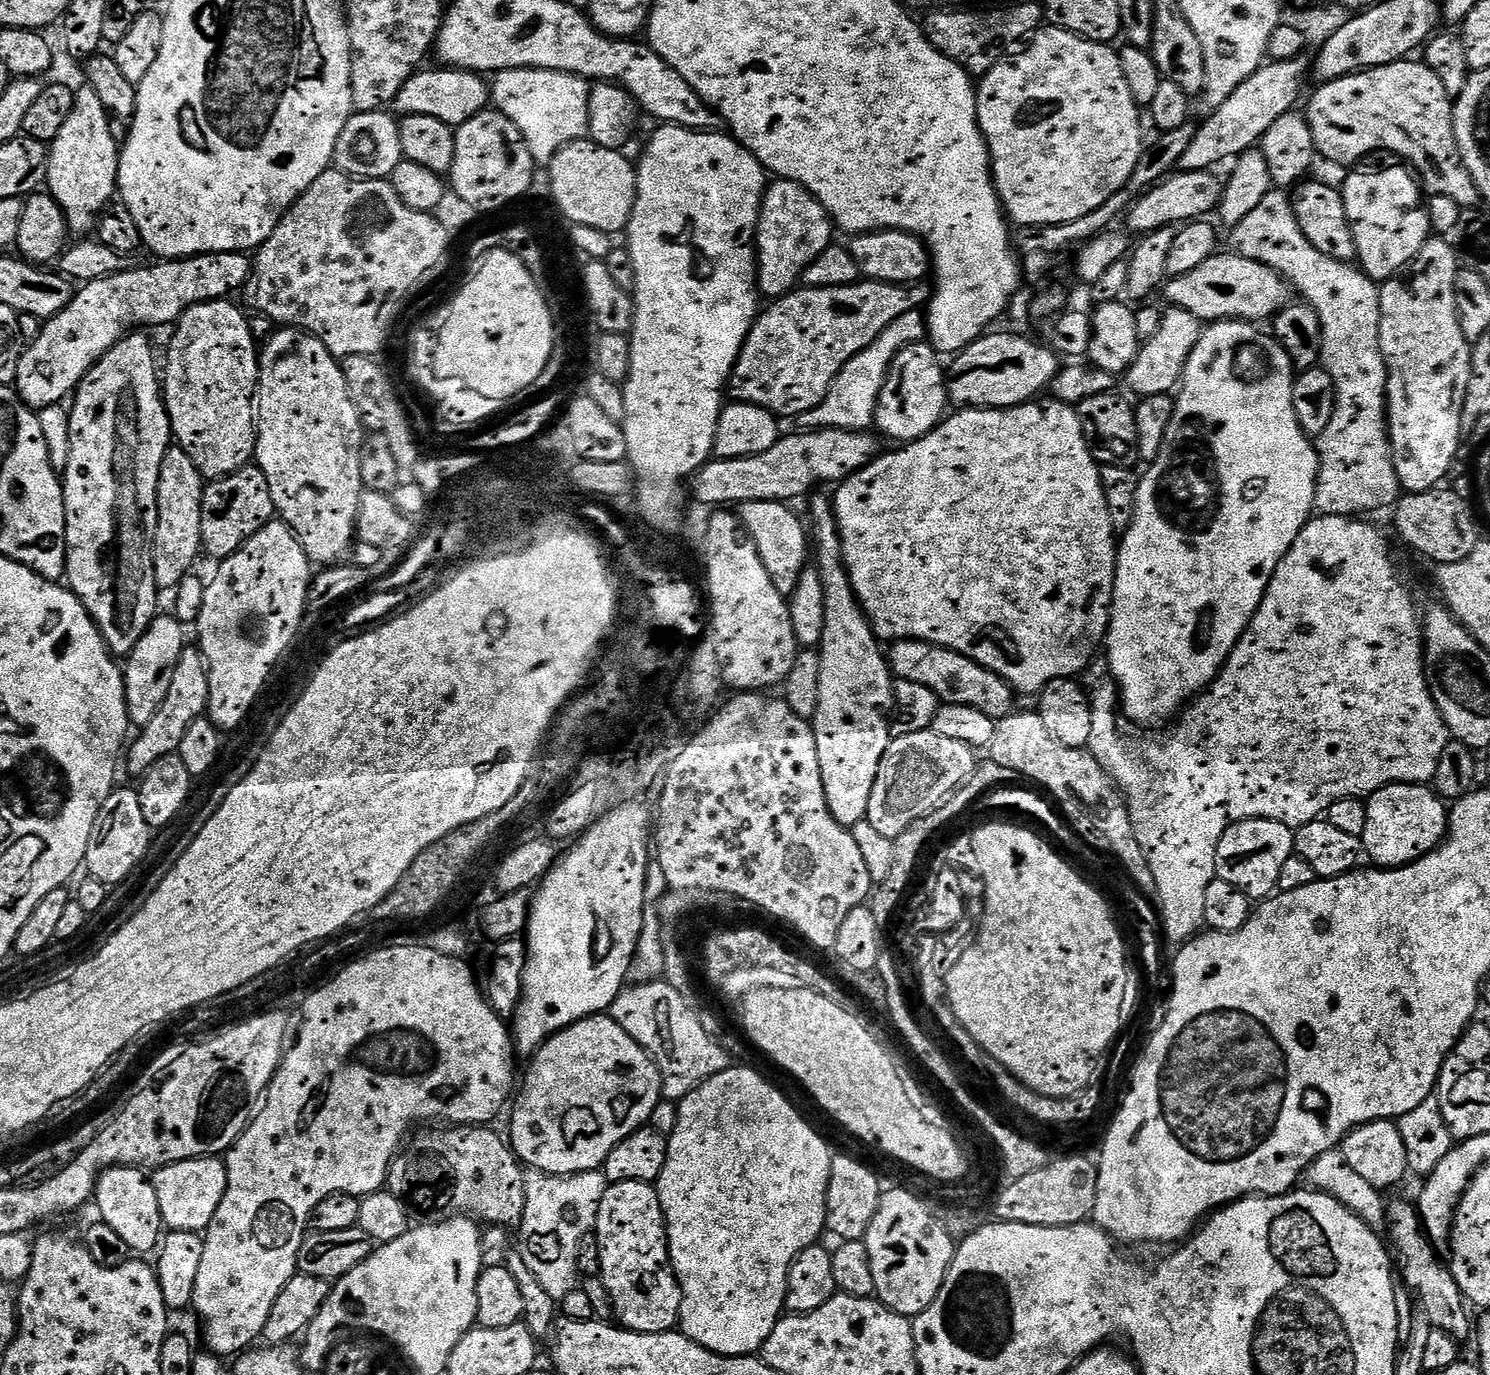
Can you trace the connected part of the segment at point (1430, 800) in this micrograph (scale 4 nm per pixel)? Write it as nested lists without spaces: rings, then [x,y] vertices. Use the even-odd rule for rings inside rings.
[[[1391,784],[1382,790],[1376,792],[1372,796],[1367,797],[1368,806],[1368,822],[1366,824],[1366,834],[1364,835],[1363,842],[1364,848],[1368,851],[1368,860],[1371,861],[1375,867],[1378,868],[1404,868],[1407,864],[1415,864],[1420,861],[1424,856],[1430,856],[1435,853],[1436,849],[1443,845],[1446,837],[1450,832],[1450,812],[1446,807],[1445,801],[1431,787],[1422,784]]]

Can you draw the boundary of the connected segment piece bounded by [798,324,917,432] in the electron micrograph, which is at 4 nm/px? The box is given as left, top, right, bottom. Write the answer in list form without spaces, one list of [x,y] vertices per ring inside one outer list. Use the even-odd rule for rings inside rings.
[[[908,324],[905,328],[900,327],[892,326],[881,333],[872,345],[866,346],[857,356],[846,362],[836,381],[833,382],[832,389],[825,396],[825,400],[798,417],[801,429],[833,428],[834,430],[862,432],[875,425],[876,407],[880,404],[880,395],[884,389],[884,384],[888,381],[888,374],[896,362],[896,355],[900,353],[901,348],[917,339],[914,325]]]

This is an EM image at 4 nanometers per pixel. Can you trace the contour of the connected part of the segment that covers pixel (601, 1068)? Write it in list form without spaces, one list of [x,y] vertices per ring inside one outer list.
[[[608,1014],[588,1016],[585,1020],[580,1020],[577,1024],[571,1024],[569,1028],[564,1028],[560,1032],[556,1032],[534,1053],[530,1063],[532,1063],[532,1065],[528,1068],[528,1077],[526,1077],[525,1080],[523,1077],[522,1087],[519,1089],[518,1095],[514,1100],[514,1107],[511,1109],[511,1112],[513,1112],[510,1147],[529,1169],[537,1172],[549,1172],[551,1176],[579,1176],[581,1172],[594,1172],[603,1169],[604,1163],[612,1151],[615,1150],[625,1138],[635,1132],[639,1132],[641,1128],[645,1127],[645,1125],[651,1121],[654,1110],[662,1103],[662,1077],[660,1075],[660,1067],[658,1067],[656,1061],[648,1055],[647,1050],[642,1046],[638,1046],[638,1042],[634,1042],[634,1038],[630,1038],[630,1034],[626,1034],[626,1030],[622,1030],[622,1026],[618,1026],[618,1022],[614,1022],[611,1015]]]

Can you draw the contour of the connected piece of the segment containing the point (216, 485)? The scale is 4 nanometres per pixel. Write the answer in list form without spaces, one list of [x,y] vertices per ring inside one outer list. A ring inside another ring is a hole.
[[[259,466],[239,468],[234,474],[221,480],[205,483],[202,498],[202,542],[203,551],[213,556],[216,562],[232,556],[258,530],[271,524],[276,516],[274,498],[270,498],[270,486],[266,474]]]

